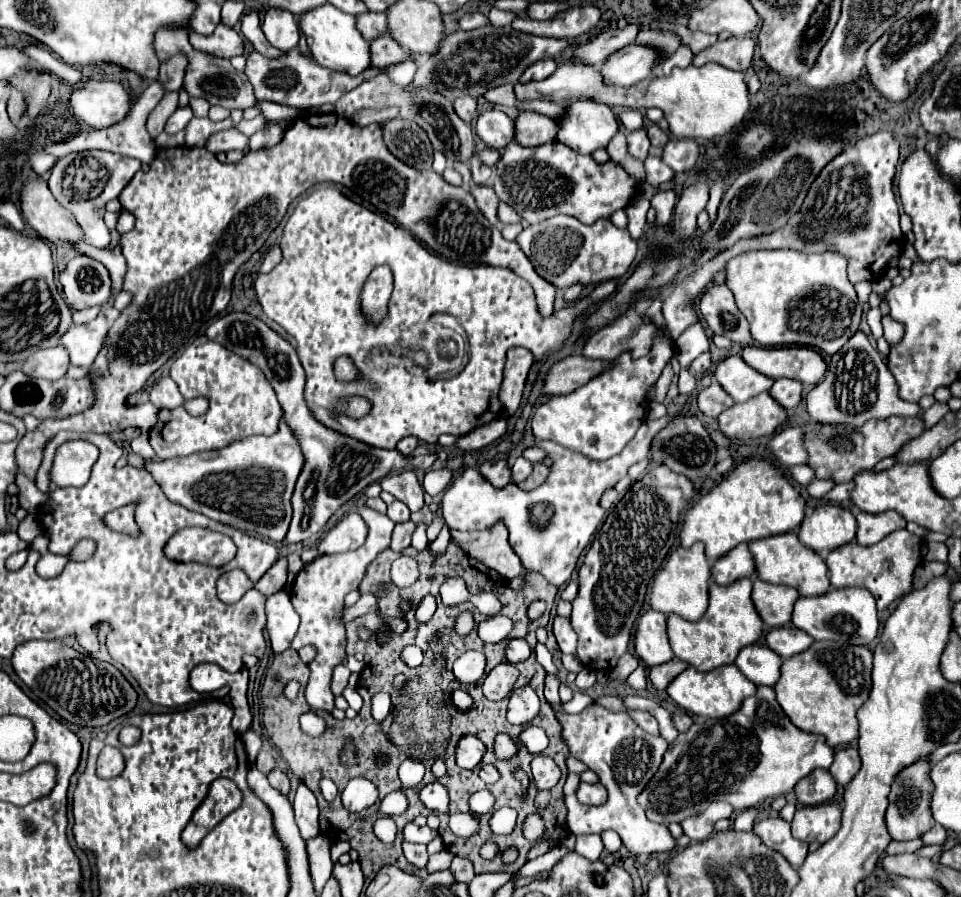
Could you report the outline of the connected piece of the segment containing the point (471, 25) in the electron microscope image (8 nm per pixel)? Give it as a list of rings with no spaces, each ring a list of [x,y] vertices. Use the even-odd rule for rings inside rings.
[[[480,13],[462,15],[462,17],[458,19],[458,25],[460,25],[460,29],[464,29],[464,31],[472,31],[472,29],[476,29],[476,27],[482,27],[484,23],[488,23],[488,17],[486,17],[486,15],[480,15]]]

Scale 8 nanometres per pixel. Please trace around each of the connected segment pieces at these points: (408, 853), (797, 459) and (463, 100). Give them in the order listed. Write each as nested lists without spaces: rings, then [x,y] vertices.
[[[403,841],[402,849],[406,859],[417,868],[426,868],[429,854],[427,846]]]
[[[786,427],[774,435],[768,445],[782,467],[808,465],[808,451],[804,447],[804,429],[802,427]]]
[[[460,97],[454,101],[454,111],[464,123],[472,123],[476,117],[476,99],[474,97]]]

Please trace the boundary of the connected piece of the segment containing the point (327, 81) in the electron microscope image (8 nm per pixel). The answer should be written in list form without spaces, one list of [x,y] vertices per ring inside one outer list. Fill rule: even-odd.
[[[292,49],[276,59],[268,59],[268,57],[260,55],[258,51],[252,51],[248,55],[248,63],[246,63],[244,73],[250,79],[250,83],[254,87],[254,95],[258,101],[274,101],[280,105],[296,107],[296,109],[312,109],[312,107],[320,107],[326,103],[336,103],[344,93],[356,89],[360,83],[374,79],[380,73],[388,73],[388,67],[384,67],[384,69],[368,67],[368,71],[362,71],[360,75],[352,77],[348,73],[326,71],[312,57],[300,53],[298,49]]]

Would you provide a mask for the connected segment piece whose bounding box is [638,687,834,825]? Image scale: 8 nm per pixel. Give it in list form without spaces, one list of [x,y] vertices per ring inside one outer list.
[[[758,687],[756,695],[748,697],[744,705],[740,705],[740,711],[728,715],[728,719],[706,719],[706,723],[694,723],[686,733],[680,733],[664,753],[662,767],[638,795],[638,803],[646,811],[646,817],[660,825],[670,825],[674,821],[682,823],[686,817],[706,811],[710,803],[718,801],[726,801],[736,807],[736,811],[744,811],[764,799],[792,791],[794,785],[810,771],[818,767],[828,769],[832,765],[832,757],[834,749],[826,745],[822,735],[800,731],[790,723],[782,707],[776,703],[772,687]]]

